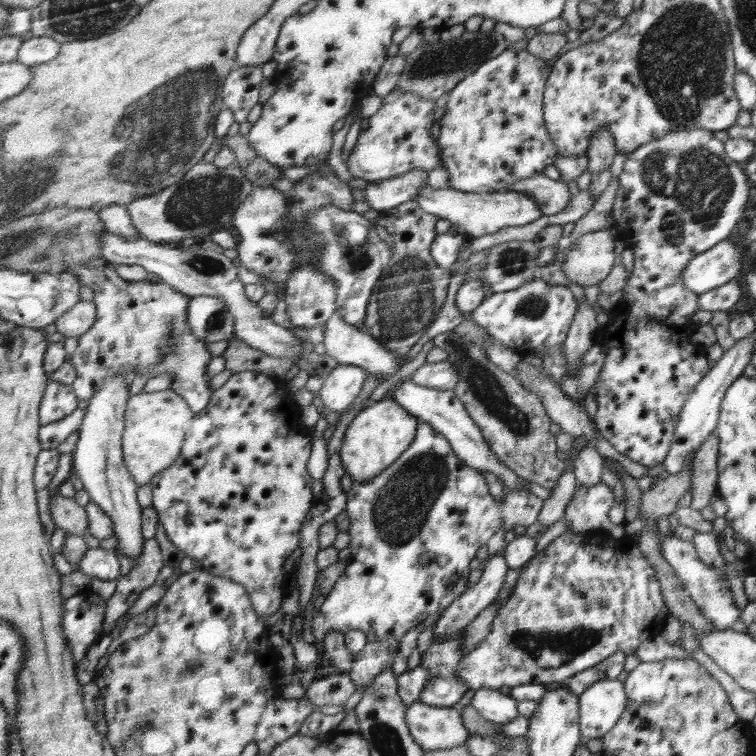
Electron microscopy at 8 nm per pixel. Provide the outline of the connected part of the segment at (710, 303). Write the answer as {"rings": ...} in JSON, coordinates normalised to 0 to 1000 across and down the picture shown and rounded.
{"rings":[[[976,370],[963,372],[942,384],[925,389],[925,410],[959,410],[968,407],[983,390],[987,390],[987,381],[983,373]]]}

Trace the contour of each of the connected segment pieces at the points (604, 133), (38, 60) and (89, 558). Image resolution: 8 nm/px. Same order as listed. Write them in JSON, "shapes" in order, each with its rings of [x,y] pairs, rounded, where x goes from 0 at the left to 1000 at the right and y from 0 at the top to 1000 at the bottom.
{"shapes":[[[[794,168],[794,172],[782,180],[782,190],[776,198],[778,228],[794,229],[807,221],[815,202],[810,173],[804,168]]],[[[44,48],[29,60],[22,81],[46,89],[77,77],[82,62],[83,57],[69,48]]],[[[135,724],[118,725],[108,741],[107,755],[120,765],[142,767],[147,771],[160,763],[159,743],[148,726]]]]}

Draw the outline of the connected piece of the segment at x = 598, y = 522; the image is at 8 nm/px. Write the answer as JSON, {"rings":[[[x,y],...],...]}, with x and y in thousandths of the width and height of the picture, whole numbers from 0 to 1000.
{"rings":[[[798,636],[787,643],[763,646],[749,669],[751,704],[767,706],[796,700],[819,716],[828,701],[825,693],[815,696],[807,690],[806,676],[812,667],[811,649]]]}

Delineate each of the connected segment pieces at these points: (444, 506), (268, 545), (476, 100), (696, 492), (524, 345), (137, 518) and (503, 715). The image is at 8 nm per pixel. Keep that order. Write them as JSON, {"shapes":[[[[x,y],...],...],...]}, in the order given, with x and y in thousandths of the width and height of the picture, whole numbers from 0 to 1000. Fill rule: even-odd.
{"shapes":[[[[556,561],[554,571],[550,581],[545,585],[544,590],[538,593],[538,597],[533,599],[511,623],[503,624],[503,628],[481,638],[468,636],[466,646],[459,652],[459,667],[456,677],[463,680],[463,698],[459,701],[460,709],[463,709],[463,734],[456,742],[456,751],[454,759],[447,765],[444,772],[439,775],[439,780],[434,783],[426,802],[421,811],[415,812],[413,821],[414,839],[418,848],[427,848],[434,835],[450,835],[459,837],[460,835],[479,835],[484,839],[485,849],[495,849],[495,847],[508,847],[512,840],[519,844],[532,844],[542,831],[553,828],[558,824],[565,815],[579,810],[585,811],[590,803],[595,803],[603,792],[608,791],[608,787],[614,786],[614,782],[619,778],[619,754],[622,743],[630,738],[630,731],[634,725],[638,725],[661,698],[673,702],[680,696],[701,696],[706,693],[713,685],[713,680],[718,673],[718,668],[722,664],[717,663],[712,656],[708,656],[700,648],[667,648],[667,659],[664,659],[664,667],[656,664],[651,656],[648,656],[648,648],[646,648],[646,640],[643,634],[623,616],[614,614],[612,608],[601,598],[597,587],[585,573],[577,571],[569,561]]],[[[349,492],[308,493],[295,511],[283,516],[270,544],[259,548],[259,556],[254,556],[254,571],[249,571],[249,587],[242,587],[243,603],[237,603],[237,607],[231,610],[233,614],[220,619],[198,638],[204,655],[201,671],[209,676],[210,693],[218,701],[225,716],[241,726],[245,735],[259,738],[266,745],[269,755],[321,772],[331,784],[333,803],[344,813],[352,816],[373,804],[373,796],[381,784],[381,767],[385,763],[385,758],[373,753],[373,749],[397,720],[397,693],[410,680],[410,667],[413,667],[410,664],[413,661],[413,632],[405,623],[405,614],[411,603],[410,567],[397,561],[399,540],[394,538],[393,533],[389,534],[386,521],[384,519],[376,521],[373,516],[378,516],[378,508],[373,511],[373,507],[362,505],[362,501]]],[[[671,62],[667,69],[659,74],[644,79],[635,85],[632,90],[627,91],[622,98],[616,99],[612,106],[593,124],[593,135],[589,139],[590,147],[582,159],[582,177],[579,181],[579,190],[582,190],[582,209],[585,218],[593,228],[593,245],[597,250],[603,250],[608,254],[624,254],[630,257],[638,255],[659,255],[665,254],[669,249],[680,246],[683,241],[693,238],[693,235],[704,235],[712,230],[718,230],[722,220],[730,220],[733,212],[738,209],[738,197],[728,184],[725,173],[720,167],[720,155],[717,148],[717,135],[720,134],[720,119],[728,93],[730,93],[733,79],[717,78],[717,75],[706,73],[706,70],[696,67],[696,65],[683,67]]],[[[947,567],[921,598],[914,612],[915,675],[929,676],[939,667],[939,659],[948,647],[951,578]]],[[[709,365],[690,380],[642,393],[635,405],[624,410],[623,421],[655,450],[661,450],[669,460],[690,471],[716,464],[717,489],[741,511],[750,492],[749,467],[743,467],[741,458],[750,447],[762,413],[766,413],[765,402],[751,380],[725,377],[714,365]]],[[[167,495],[151,496],[138,501],[138,511],[127,517],[119,533],[116,533],[114,554],[107,565],[107,579],[98,599],[98,618],[104,632],[112,640],[118,663],[126,665],[151,690],[151,709],[156,712],[156,728],[161,735],[167,735],[175,747],[180,747],[187,738],[190,726],[189,706],[189,673],[181,664],[183,640],[168,616],[163,611],[163,578],[164,540],[172,526]]],[[[635,910],[628,913],[620,934],[648,955],[667,959],[685,947],[684,931],[680,923],[660,911]]]]}

